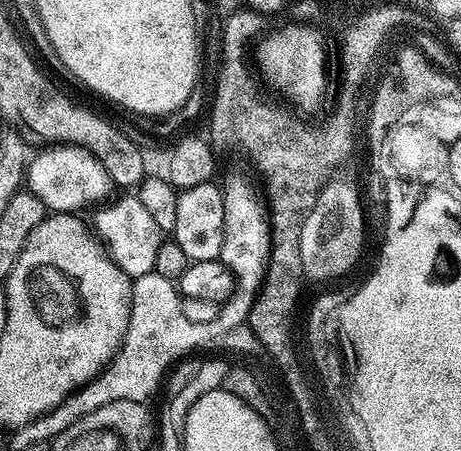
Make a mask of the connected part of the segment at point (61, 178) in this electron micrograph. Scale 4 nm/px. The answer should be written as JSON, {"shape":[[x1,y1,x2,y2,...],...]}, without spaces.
{"shape":[[54,143,43,149,46,149,43,153,33,154,26,170,25,184,29,192,35,193,43,201,47,210,77,214,82,211,78,209,84,208,92,201,100,203,111,196,109,195,110,189,112,190,110,174,90,150,65,143]]}

